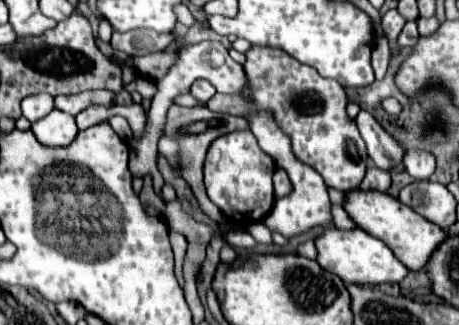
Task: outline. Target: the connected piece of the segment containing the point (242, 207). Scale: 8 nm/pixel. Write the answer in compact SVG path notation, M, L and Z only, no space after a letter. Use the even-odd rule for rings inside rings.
M233 131L215 139L207 151L203 165L205 187L209 199L221 209L221 213L237 225L251 225L265 219L275 203L273 197L273 173L275 161L263 153L251 131Z

